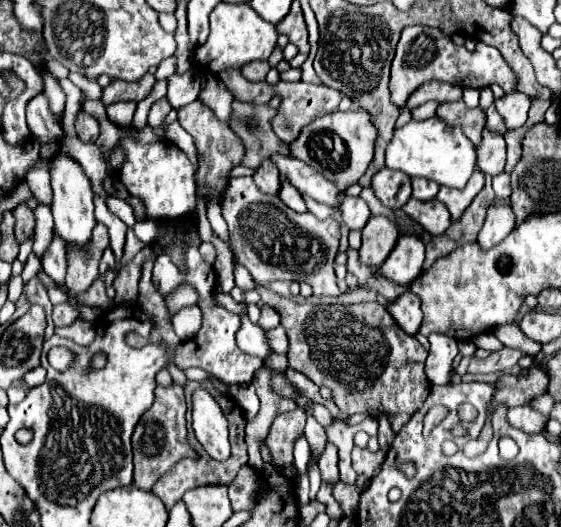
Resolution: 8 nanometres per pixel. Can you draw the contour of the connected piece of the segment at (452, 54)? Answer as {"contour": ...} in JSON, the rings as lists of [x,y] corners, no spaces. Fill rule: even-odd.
{"contour":[[[407,26],[397,44],[397,54],[391,66],[391,98],[401,108],[409,94],[427,80],[441,80],[461,88],[487,88],[499,84],[507,94],[517,92],[517,74],[503,60],[499,50],[489,44],[477,42],[477,48],[469,52],[465,46],[453,44],[451,36],[445,36],[439,28],[431,26]]]}

